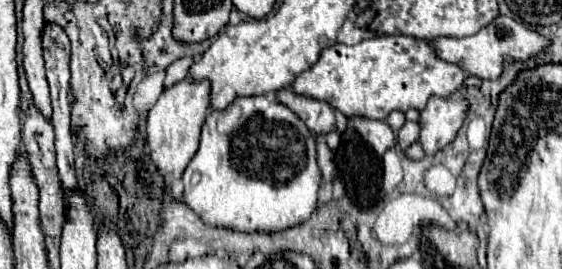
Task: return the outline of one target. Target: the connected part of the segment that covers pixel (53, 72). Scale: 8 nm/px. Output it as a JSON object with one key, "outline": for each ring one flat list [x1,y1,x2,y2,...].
{"outline":[[47,22,43,28,43,56,45,56,45,68,47,68,47,80,51,88,51,100,53,100,53,128,55,128,55,148,57,148,57,166,59,176,63,182,63,190,71,190,77,186,75,170,73,170,73,132,71,132,71,104,69,104,69,38,65,30,55,24]]}

